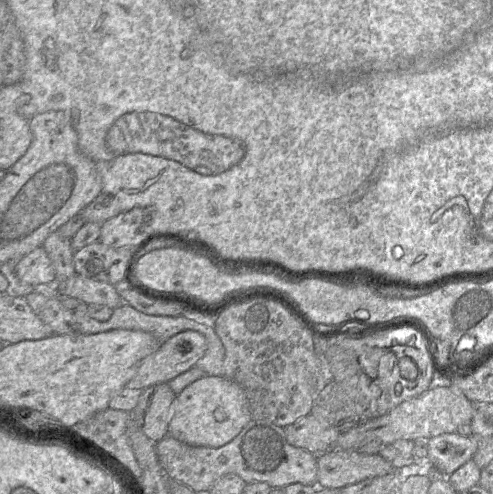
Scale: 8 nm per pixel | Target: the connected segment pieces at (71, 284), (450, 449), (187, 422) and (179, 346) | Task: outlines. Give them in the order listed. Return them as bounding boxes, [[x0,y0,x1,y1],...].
[[55,274,123,310],[428,432,477,476],[168,376,252,447],[126,331,207,390]]

